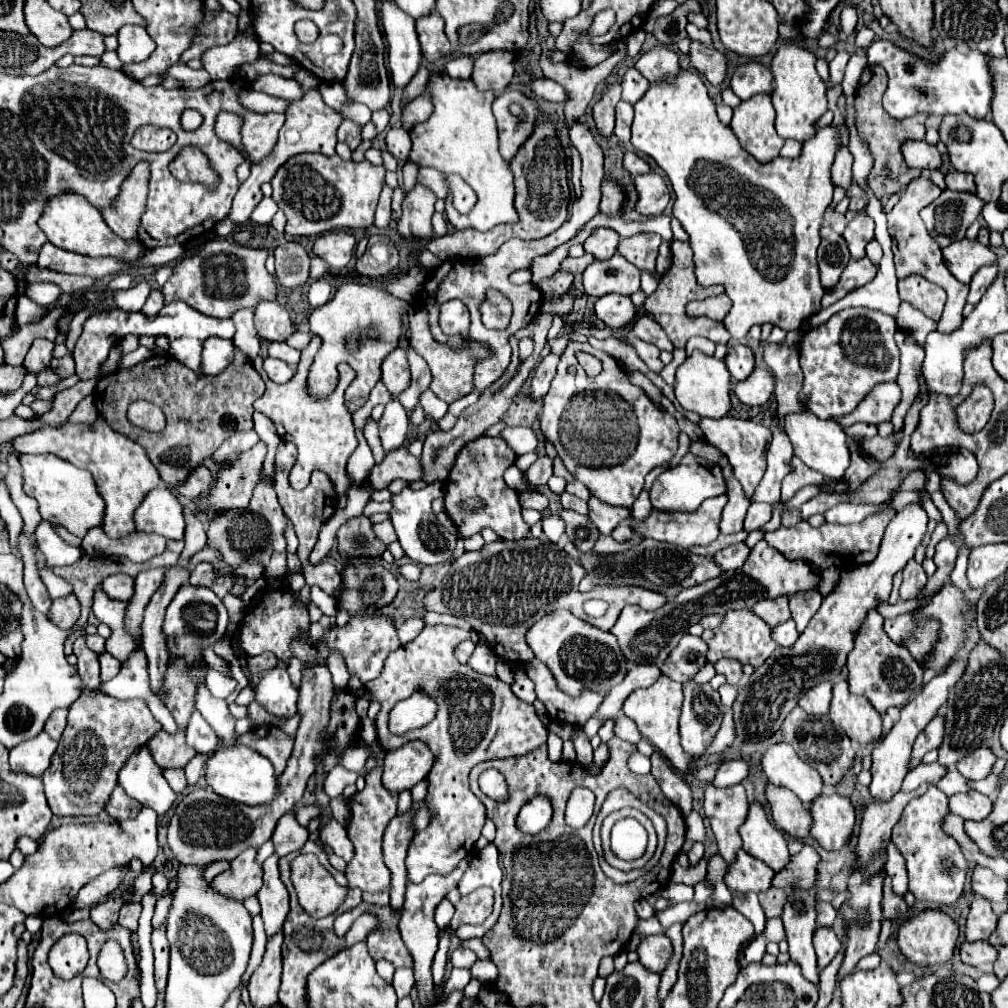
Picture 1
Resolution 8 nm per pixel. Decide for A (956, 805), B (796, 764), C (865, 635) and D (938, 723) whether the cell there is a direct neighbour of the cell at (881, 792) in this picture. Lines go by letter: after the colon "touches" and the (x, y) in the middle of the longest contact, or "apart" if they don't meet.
A: apart
B: apart
C: touches (907, 701)
D: touches (916, 738)

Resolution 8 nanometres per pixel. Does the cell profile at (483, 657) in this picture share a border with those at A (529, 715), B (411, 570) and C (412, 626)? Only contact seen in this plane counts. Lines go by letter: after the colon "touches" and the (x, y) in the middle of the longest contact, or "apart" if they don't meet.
A: touches (480, 672)
B: apart
C: apart

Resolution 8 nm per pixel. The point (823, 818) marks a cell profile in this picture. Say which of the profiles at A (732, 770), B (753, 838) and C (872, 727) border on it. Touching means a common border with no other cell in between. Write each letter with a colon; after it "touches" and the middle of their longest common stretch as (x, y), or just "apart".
A: apart
B: apart
C: apart

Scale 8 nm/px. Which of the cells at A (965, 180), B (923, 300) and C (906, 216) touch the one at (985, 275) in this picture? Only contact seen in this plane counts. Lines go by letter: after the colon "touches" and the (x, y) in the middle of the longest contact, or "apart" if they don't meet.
A: apart
B: apart
C: touches (968, 293)

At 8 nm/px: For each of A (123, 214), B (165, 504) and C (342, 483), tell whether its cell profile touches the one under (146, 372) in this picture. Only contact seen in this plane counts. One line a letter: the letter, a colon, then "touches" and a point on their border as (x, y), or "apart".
A: apart
B: touches (167, 487)
C: touches (262, 379)

